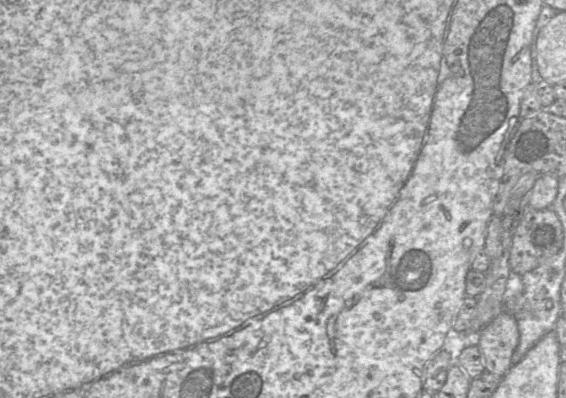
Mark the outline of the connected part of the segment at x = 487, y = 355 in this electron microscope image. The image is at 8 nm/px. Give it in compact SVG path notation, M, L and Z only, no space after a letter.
M501 312L479 332L477 345L483 355L485 372L505 376L513 365L513 354L519 343L519 330L516 319L510 312Z

